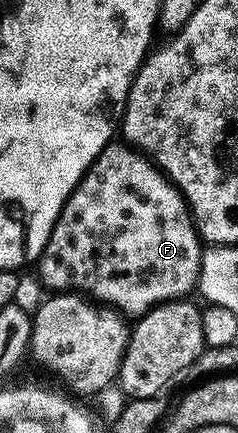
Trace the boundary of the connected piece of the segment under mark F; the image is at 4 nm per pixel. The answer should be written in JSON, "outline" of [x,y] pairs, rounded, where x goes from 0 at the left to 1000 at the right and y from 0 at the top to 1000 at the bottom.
{"outline":[[[462,330],[382,376],[282,460],[197,570],[151,596],[155,630],[206,672],[336,672],[571,737],[693,695],[756,695],[828,665],[853,559],[777,453],[592,346],[538,330]]]}

